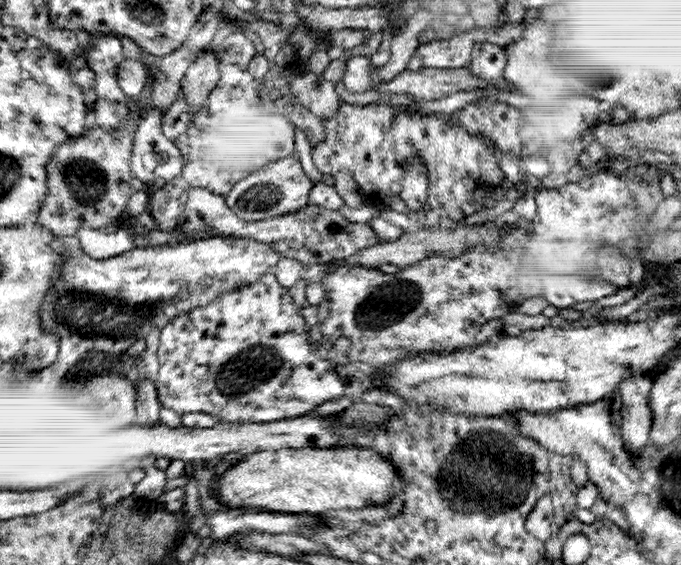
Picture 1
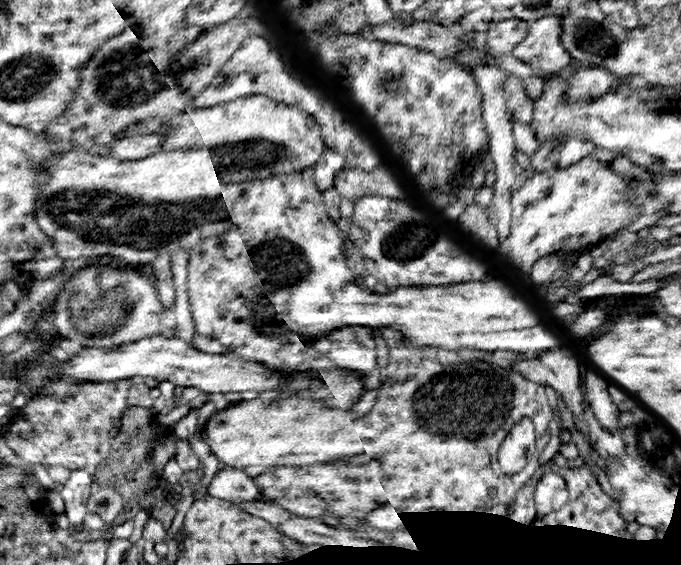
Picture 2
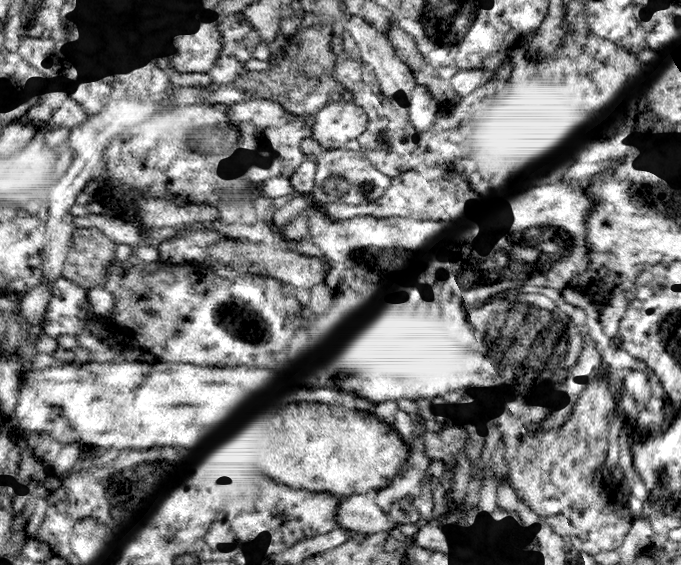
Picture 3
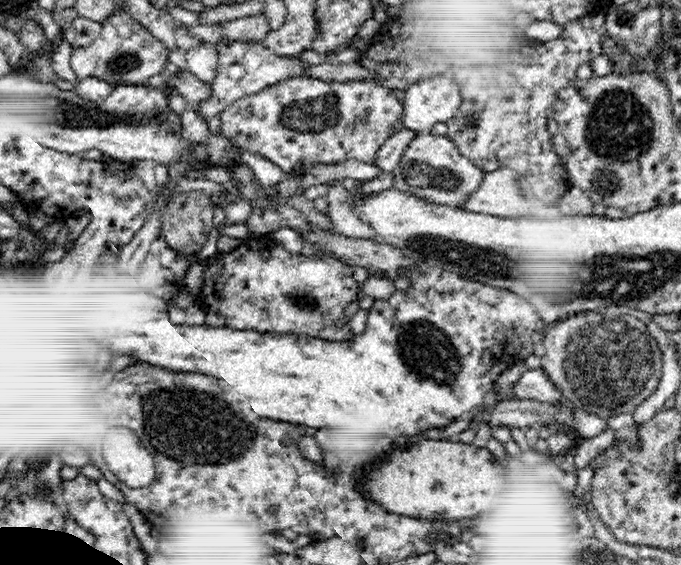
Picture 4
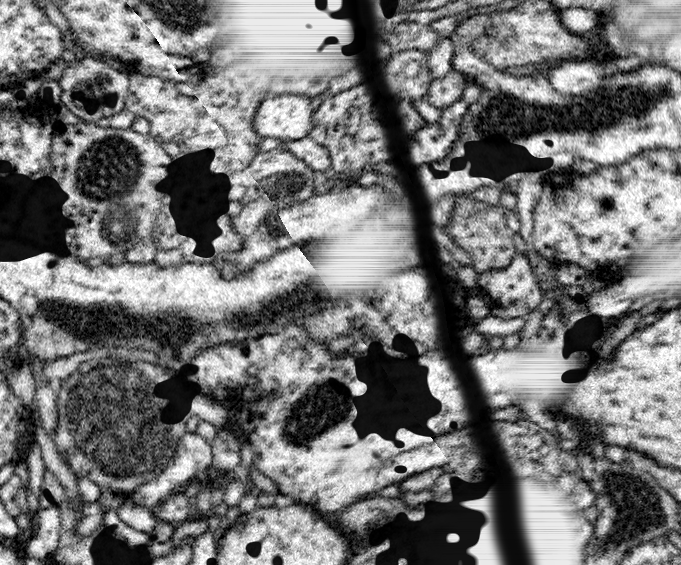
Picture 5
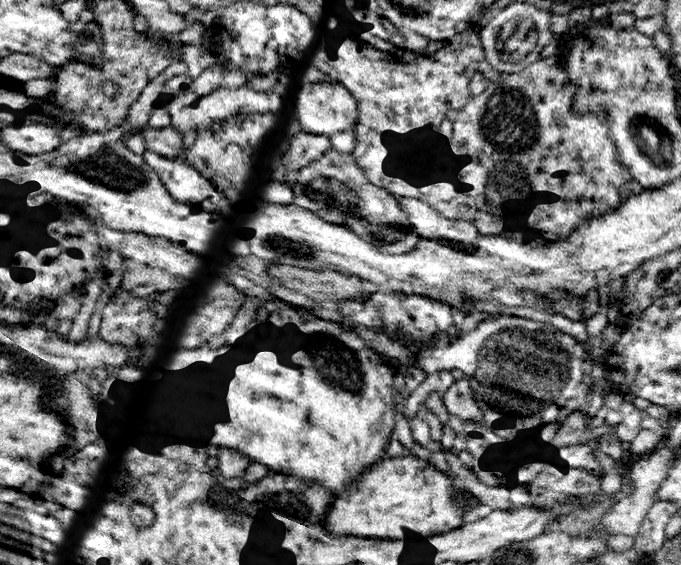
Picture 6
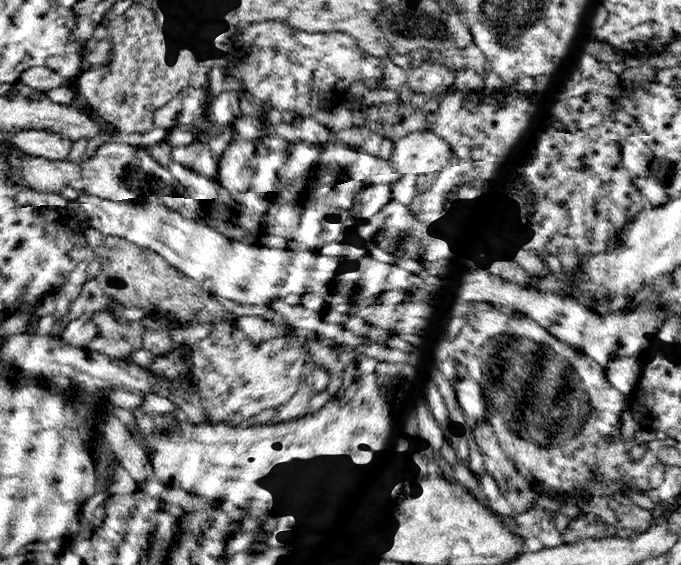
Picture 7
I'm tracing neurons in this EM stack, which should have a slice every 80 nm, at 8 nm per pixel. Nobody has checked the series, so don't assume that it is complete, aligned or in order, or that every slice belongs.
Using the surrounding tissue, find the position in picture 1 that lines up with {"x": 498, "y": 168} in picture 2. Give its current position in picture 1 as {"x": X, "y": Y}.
{"x": 508, "y": 187}

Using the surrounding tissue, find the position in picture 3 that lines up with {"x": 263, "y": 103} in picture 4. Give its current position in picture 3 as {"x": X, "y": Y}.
{"x": 165, "y": 127}

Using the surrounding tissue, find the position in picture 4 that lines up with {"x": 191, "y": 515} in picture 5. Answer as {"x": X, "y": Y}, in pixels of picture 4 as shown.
{"x": 546, "y": 444}

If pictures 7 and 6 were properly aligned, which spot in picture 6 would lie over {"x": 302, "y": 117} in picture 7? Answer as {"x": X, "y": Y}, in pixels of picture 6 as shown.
{"x": 269, "y": 86}

